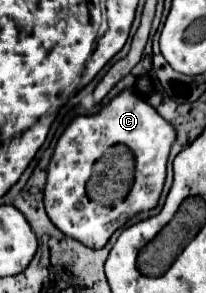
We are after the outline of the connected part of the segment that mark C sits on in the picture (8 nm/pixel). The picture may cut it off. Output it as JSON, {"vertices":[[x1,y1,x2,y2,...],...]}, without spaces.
{"vertices":[[123,90,117,94,107,106,103,106,97,114,77,116,61,134,53,158,47,168,47,184,45,184,45,210,49,220,73,240,85,240,85,246,93,244,95,250,109,240,97,240,93,236,93,228,89,228,89,220,85,220,85,208,89,208,89,198,85,192,85,184,91,178,93,162,101,158,107,146,127,144,135,154,135,184,127,196,129,218,135,214,153,210,159,202,163,184,165,184,165,166,167,156,177,138,177,132,171,122,167,122,145,98,141,98,133,90]]}

